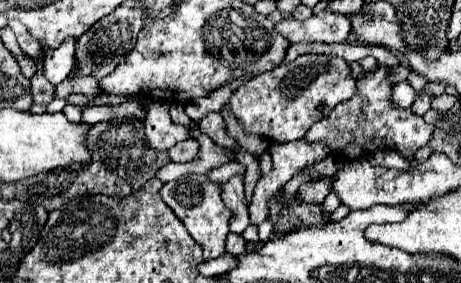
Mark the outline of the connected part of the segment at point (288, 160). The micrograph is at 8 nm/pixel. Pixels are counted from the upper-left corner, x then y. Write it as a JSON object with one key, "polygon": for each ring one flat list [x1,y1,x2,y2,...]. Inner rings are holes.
{"polygon":[[307,139,271,143,269,153,273,159,273,169,259,179,259,183,255,187,253,203,249,205,251,223,255,223,255,225,261,225,265,221,267,201,271,199,271,193,275,193,275,189,281,189,299,171,323,161,329,155,329,151,323,143,309,143]]}

